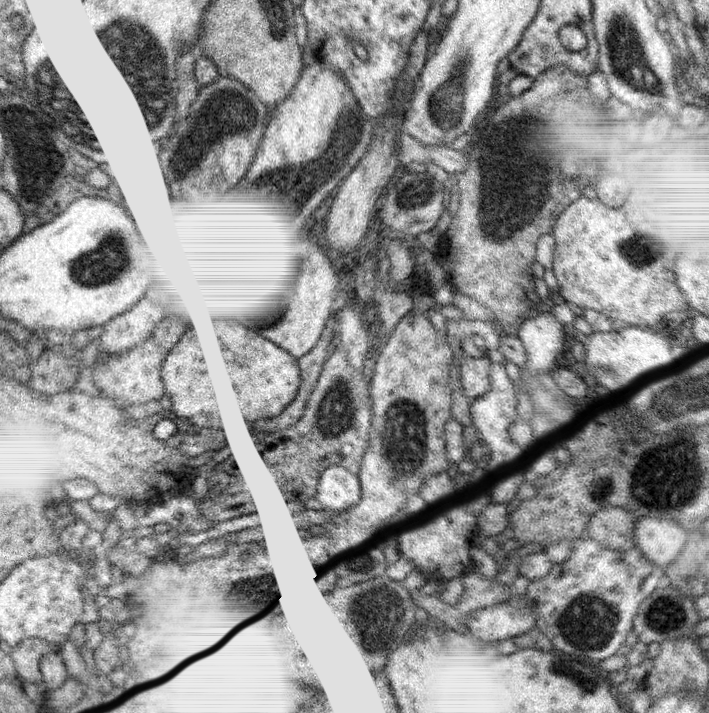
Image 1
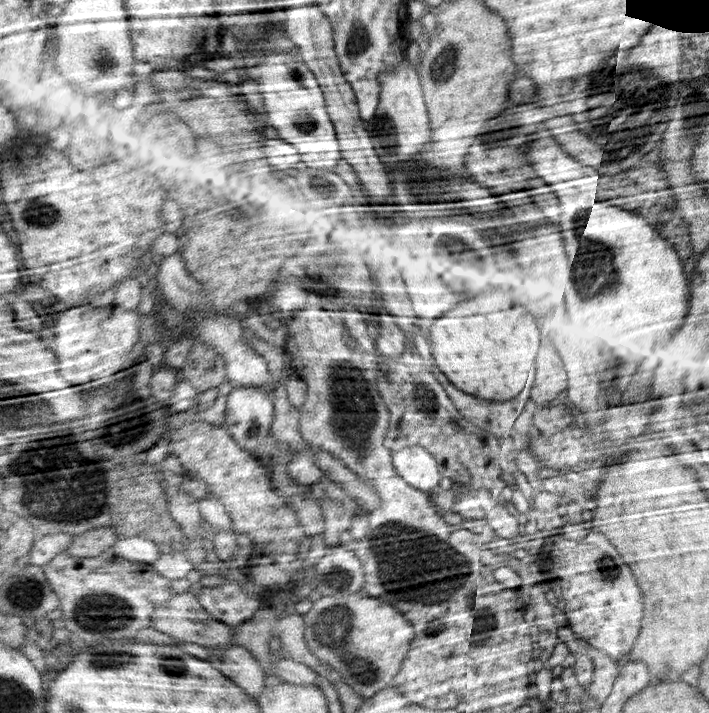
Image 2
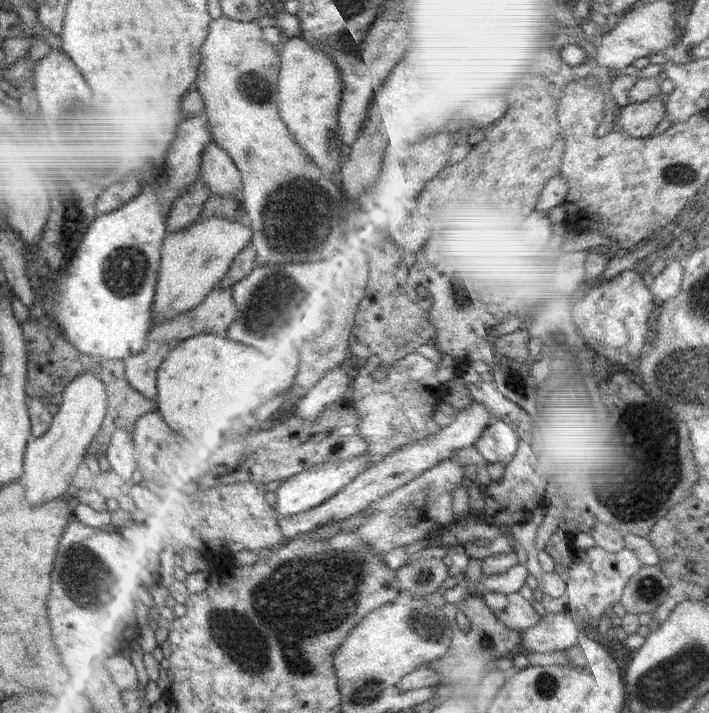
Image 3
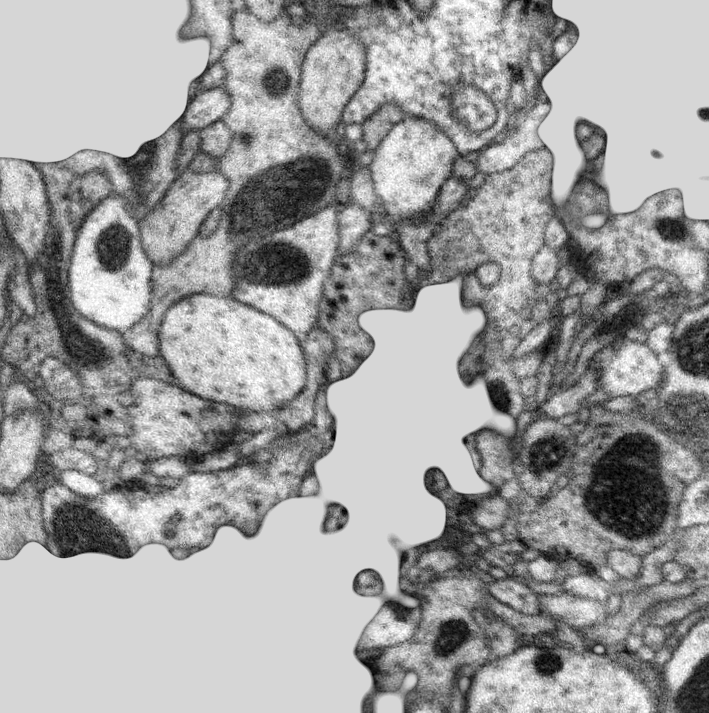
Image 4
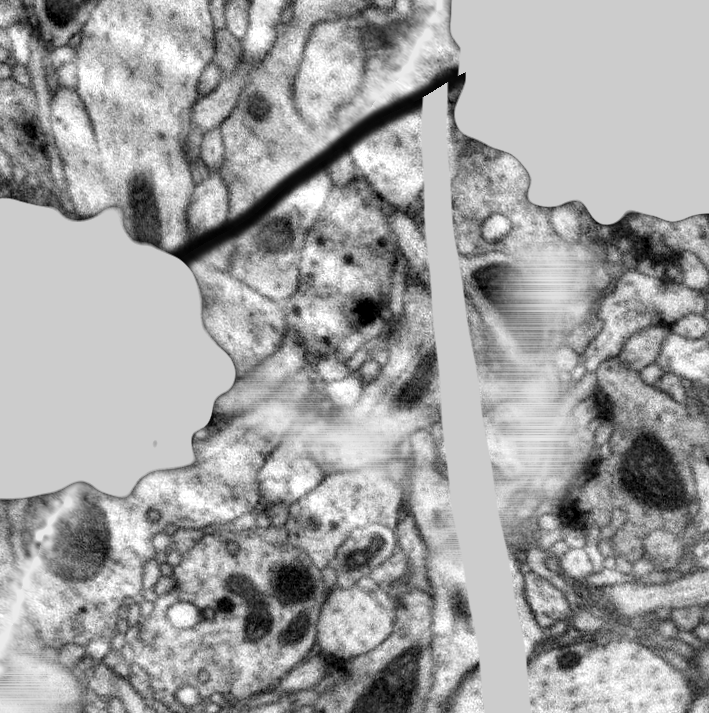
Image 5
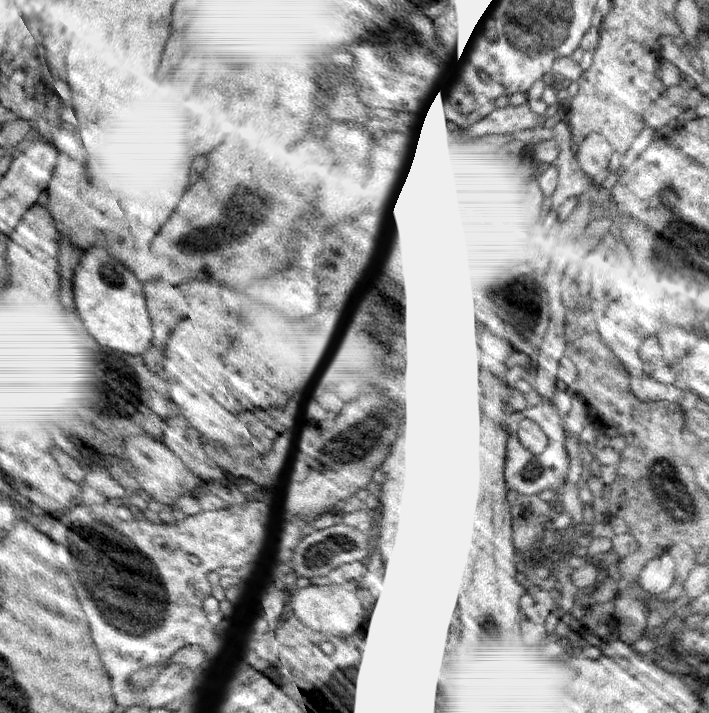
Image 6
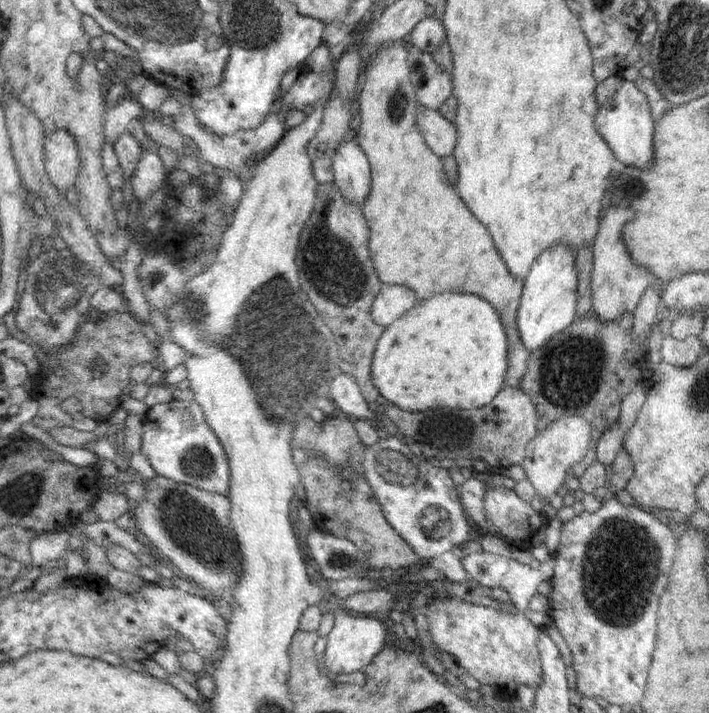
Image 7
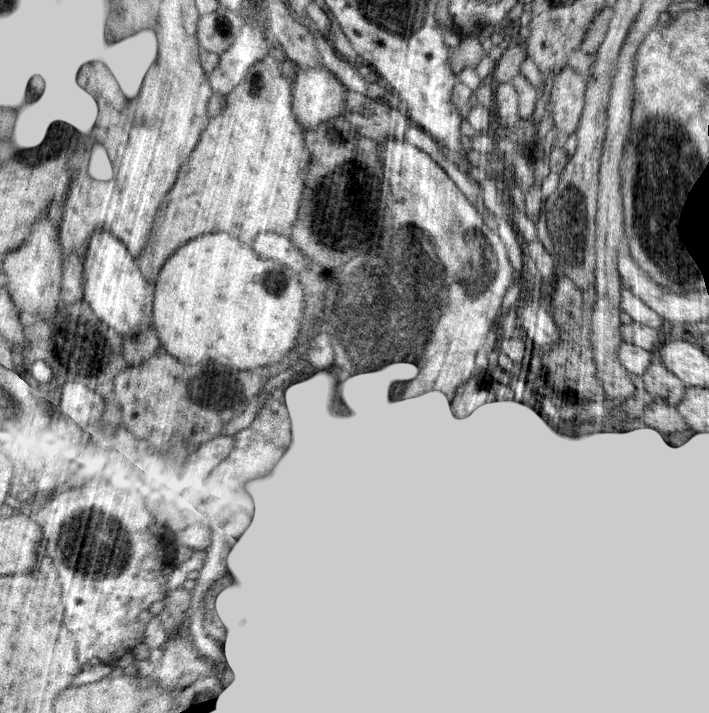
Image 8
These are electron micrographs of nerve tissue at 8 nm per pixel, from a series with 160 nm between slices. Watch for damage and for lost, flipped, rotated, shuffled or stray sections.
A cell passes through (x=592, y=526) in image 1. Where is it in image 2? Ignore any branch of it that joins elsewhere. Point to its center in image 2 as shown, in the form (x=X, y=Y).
(x=90, y=544)

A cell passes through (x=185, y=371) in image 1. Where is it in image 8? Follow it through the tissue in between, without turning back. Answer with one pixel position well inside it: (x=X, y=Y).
(x=211, y=298)

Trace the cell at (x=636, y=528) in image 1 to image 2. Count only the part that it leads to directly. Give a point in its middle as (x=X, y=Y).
(x=45, y=547)

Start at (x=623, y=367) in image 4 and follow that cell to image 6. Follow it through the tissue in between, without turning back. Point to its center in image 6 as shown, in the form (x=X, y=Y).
(x=706, y=374)

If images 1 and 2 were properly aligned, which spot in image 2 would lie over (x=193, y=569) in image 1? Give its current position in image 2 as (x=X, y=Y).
(x=489, y=570)

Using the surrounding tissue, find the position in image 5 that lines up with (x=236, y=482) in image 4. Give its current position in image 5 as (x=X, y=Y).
(x=201, y=459)

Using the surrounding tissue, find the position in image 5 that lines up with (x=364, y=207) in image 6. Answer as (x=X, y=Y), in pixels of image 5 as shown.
(x=327, y=183)

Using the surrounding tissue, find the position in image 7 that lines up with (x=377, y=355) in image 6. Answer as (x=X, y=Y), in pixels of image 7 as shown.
(x=277, y=360)

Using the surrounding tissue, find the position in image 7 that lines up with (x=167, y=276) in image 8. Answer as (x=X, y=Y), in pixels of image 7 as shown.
(x=489, y=325)

